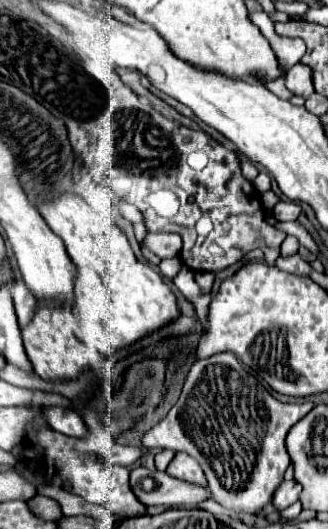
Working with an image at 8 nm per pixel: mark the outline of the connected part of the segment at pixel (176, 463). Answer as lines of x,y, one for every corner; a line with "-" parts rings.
176,452
166,470
174,478
190,480
194,484
206,484
206,478
204,478
204,472
202,472
200,464
192,456
188,456
186,452

